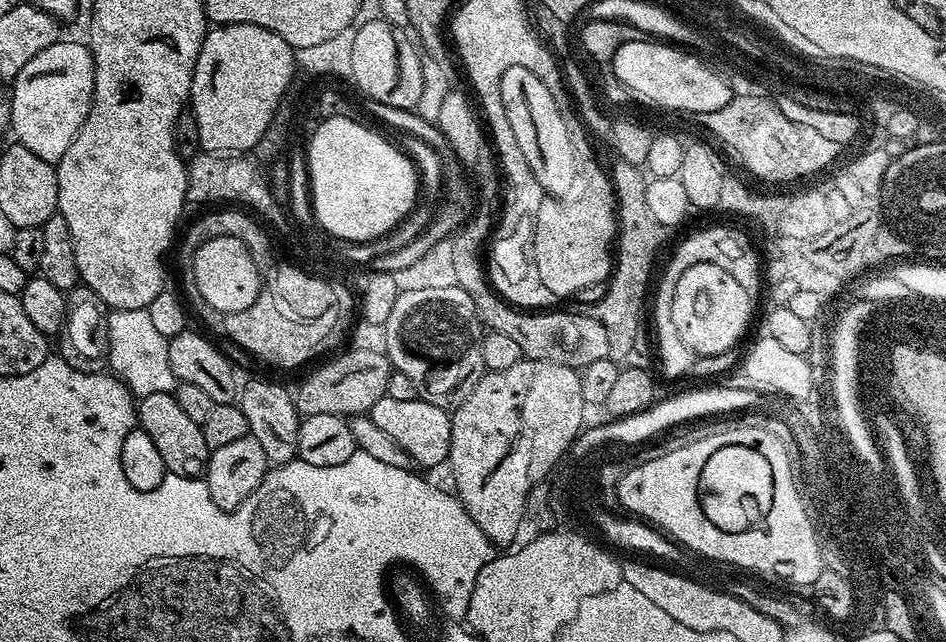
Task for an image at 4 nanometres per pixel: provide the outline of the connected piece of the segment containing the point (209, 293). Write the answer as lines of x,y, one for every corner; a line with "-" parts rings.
216,237
206,240
193,258
193,276
198,291
215,310
227,314
246,310
246,306
254,306
254,298
258,298
262,277
256,259
251,250
234,237

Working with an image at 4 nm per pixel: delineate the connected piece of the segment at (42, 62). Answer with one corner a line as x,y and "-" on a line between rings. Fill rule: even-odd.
61,38
46,46
42,54
30,58
26,66
11,81
11,135
26,150
38,154
53,166
60,163
62,154
74,142
82,122
86,122
94,94
94,58
87,43

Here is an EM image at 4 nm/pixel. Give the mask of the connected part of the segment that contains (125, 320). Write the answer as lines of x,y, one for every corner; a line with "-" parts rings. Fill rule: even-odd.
118,308
109,311
108,337
110,350
107,367
111,375
128,387
133,397
139,398
146,394
163,392
175,393
178,381
174,370
170,370
169,337
158,334
158,329
153,325
147,308
138,310

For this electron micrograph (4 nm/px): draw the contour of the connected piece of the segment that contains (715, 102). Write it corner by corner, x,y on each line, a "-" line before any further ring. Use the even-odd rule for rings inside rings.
647,38
644,41
628,41
621,46
614,54
613,72
633,97
641,96
660,108
699,114
722,110
722,106
730,103
733,97
728,81
715,67
705,64
683,47

